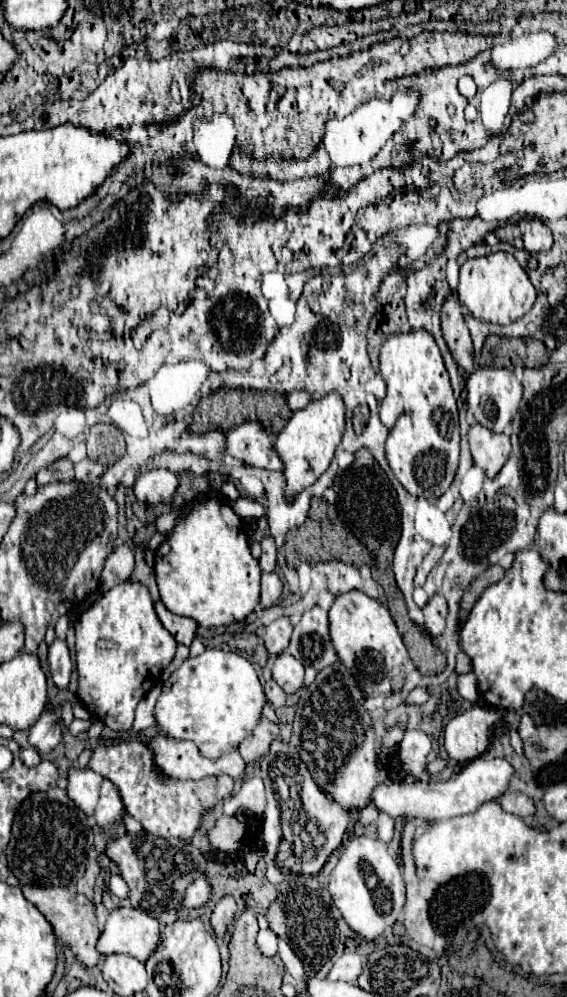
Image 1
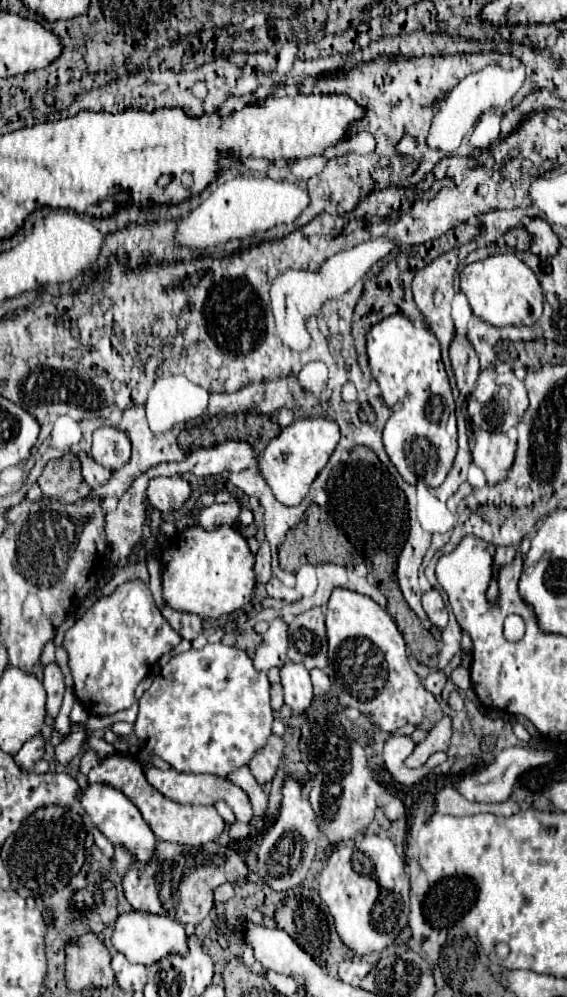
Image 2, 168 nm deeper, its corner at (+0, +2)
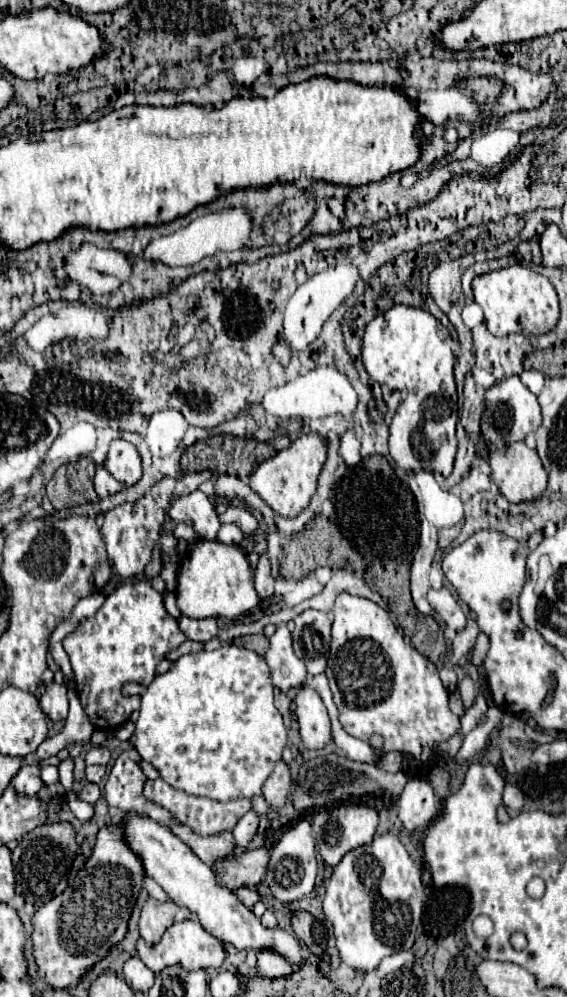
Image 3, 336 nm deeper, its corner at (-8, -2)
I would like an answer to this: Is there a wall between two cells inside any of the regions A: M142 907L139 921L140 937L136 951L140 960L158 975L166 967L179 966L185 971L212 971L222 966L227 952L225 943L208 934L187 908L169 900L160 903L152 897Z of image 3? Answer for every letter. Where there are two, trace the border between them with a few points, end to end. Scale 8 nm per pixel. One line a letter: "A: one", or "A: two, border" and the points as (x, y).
A: two, border (191, 917), (173, 923), (163, 932), (159, 941), (153, 945), (148, 945), (141, 936)

